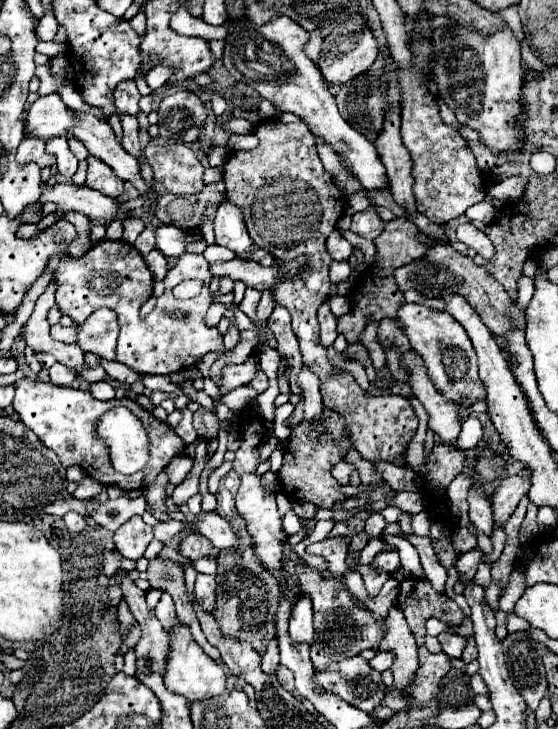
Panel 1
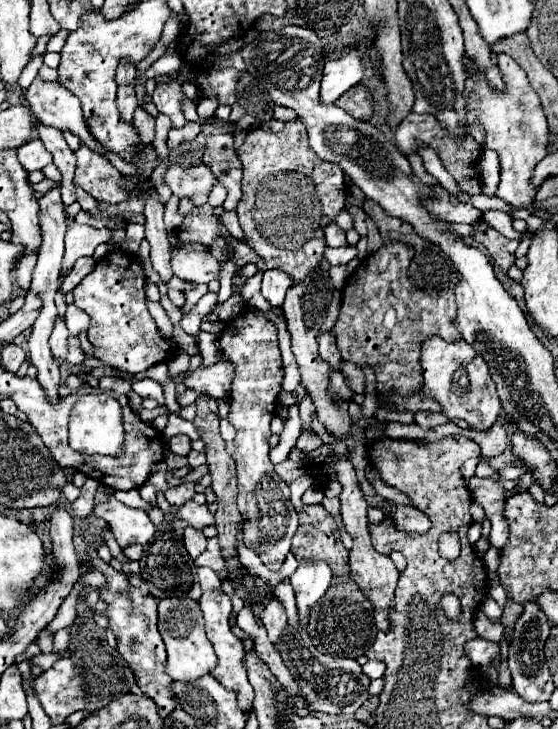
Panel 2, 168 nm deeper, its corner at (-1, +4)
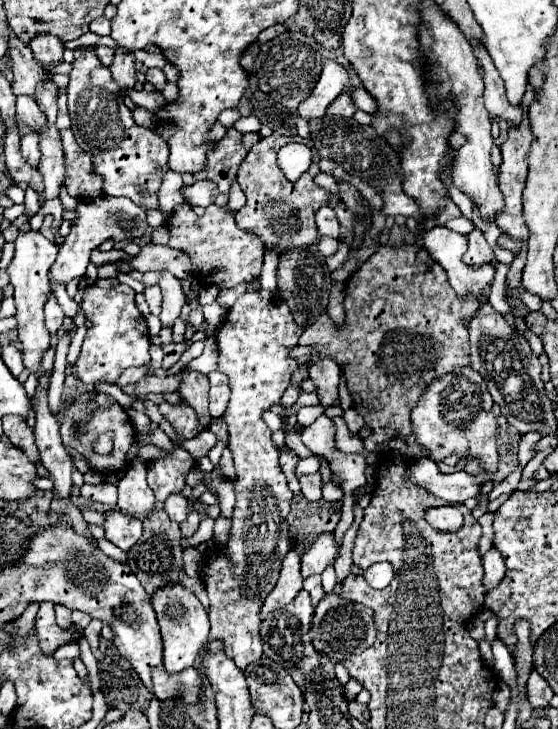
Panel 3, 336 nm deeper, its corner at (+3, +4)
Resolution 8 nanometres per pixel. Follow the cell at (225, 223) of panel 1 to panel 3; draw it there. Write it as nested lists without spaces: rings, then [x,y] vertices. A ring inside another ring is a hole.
[[[227,129],[219,145],[207,155],[207,165],[195,175],[197,181],[213,181],[221,193],[229,193],[229,187],[237,175],[239,165],[247,157],[247,149],[241,141],[243,133],[237,129]]]

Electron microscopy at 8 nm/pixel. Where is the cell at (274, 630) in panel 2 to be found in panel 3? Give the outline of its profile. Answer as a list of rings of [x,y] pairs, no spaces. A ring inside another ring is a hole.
[[[293,549],[287,553],[283,559],[281,567],[281,577],[277,581],[277,587],[269,593],[269,597],[263,603],[261,609],[261,619],[265,619],[271,611],[285,607],[295,599],[295,595],[303,589],[303,577],[301,577],[301,555],[295,553]]]

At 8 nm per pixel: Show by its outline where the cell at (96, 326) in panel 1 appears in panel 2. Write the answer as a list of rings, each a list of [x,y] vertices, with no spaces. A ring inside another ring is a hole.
[[[69,305],[67,313],[65,313],[65,323],[67,323],[67,329],[71,331],[71,335],[79,337],[83,331],[89,331],[91,317],[85,311],[77,309],[75,305]]]

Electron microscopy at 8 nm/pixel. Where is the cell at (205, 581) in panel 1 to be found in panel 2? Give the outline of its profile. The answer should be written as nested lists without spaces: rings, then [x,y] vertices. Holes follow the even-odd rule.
[[[201,567],[199,569],[199,583],[201,583],[201,599],[199,599],[199,605],[201,605],[201,611],[203,611],[203,617],[205,617],[205,633],[211,641],[211,645],[215,647],[215,653],[217,653],[217,659],[219,659],[219,665],[215,667],[213,671],[213,677],[223,683],[227,689],[233,689],[237,691],[237,701],[239,701],[239,707],[241,711],[249,711],[251,703],[253,703],[253,687],[249,685],[247,681],[247,671],[243,667],[243,643],[241,639],[237,639],[231,629],[229,629],[229,615],[231,615],[231,599],[227,593],[223,593],[221,589],[221,579],[219,575],[209,569],[209,567]]]

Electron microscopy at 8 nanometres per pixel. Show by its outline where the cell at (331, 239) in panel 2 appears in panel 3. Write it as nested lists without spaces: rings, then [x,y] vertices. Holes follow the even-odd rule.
[[[321,207],[315,213],[315,221],[317,221],[319,235],[327,235],[327,237],[335,237],[335,239],[339,237],[339,221],[331,207]]]

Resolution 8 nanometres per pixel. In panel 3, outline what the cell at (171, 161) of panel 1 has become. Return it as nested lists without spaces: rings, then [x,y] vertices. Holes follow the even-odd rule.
[[[195,181],[189,187],[183,187],[183,197],[187,203],[191,205],[199,205],[199,207],[209,207],[211,203],[215,203],[215,197],[219,195],[215,183],[211,181]]]

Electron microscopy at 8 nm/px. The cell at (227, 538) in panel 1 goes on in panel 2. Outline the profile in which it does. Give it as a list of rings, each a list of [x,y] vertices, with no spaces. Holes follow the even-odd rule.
[[[187,501],[181,509],[177,509],[177,515],[195,529],[205,529],[215,523],[215,515],[207,509],[207,505],[197,505],[195,501]]]

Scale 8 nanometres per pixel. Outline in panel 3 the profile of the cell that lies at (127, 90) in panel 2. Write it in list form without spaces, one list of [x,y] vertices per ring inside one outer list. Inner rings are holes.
[[[117,47],[115,49],[115,59],[111,63],[111,73],[115,83],[123,89],[123,87],[133,87],[135,85],[135,59],[127,49]]]

